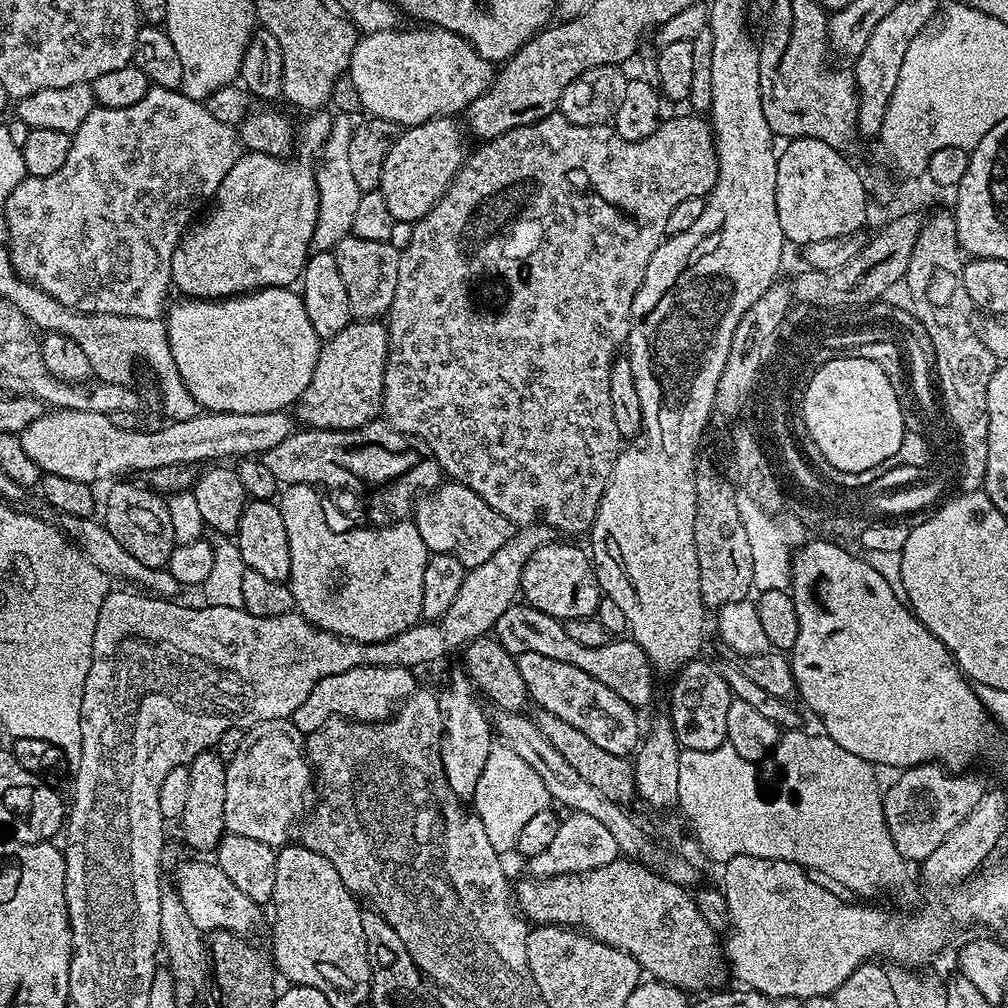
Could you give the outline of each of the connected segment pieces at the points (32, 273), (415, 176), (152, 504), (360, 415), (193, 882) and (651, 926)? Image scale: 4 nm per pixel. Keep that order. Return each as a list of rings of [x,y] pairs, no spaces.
[[[152,86],[149,87],[145,97],[140,102],[135,102],[134,106],[128,106],[125,109],[106,109],[96,106],[86,120],[78,126],[71,139],[70,152],[66,157],[65,165],[60,170],[50,174],[49,177],[25,176],[22,182],[18,182],[18,186],[14,186],[14,194],[10,194],[6,202],[6,222],[8,223],[6,247],[12,255],[12,265],[17,276],[46,290],[46,294],[50,294],[52,298],[58,298],[62,306],[70,306],[79,312],[118,314],[147,320],[163,317],[166,305],[169,303],[168,288],[170,292],[173,287],[174,250],[193,221],[201,215],[205,205],[215,197],[218,186],[222,186],[222,178],[226,178],[226,174],[234,170],[234,162],[238,162],[238,158],[242,155],[242,145],[237,129],[226,122],[218,122],[218,118],[211,116],[207,106],[201,101],[186,98],[183,91]]]
[[[440,116],[437,120],[427,120],[421,124],[405,127],[401,131],[400,137],[394,142],[394,146],[390,146],[390,150],[386,154],[386,162],[382,162],[382,178],[378,190],[382,194],[382,198],[386,198],[386,207],[389,208],[390,214],[396,221],[415,222],[421,220],[443,198],[445,190],[452,185],[452,180],[466,159],[465,133],[462,128],[462,133],[460,133],[456,122],[451,116]]]
[[[116,482],[111,485],[108,497],[102,500],[102,523],[114,534],[118,546],[126,554],[134,554],[138,562],[147,568],[163,568],[167,565],[172,549],[178,543],[177,521],[170,514],[167,499],[161,493],[140,484]]]
[[[356,320],[320,345],[314,378],[299,398],[294,416],[301,425],[330,430],[354,430],[381,415],[388,361],[388,325],[380,320]]]
[[[192,858],[196,860],[188,860],[176,872],[176,884],[174,891],[182,898],[182,906],[186,908],[186,914],[190,914],[190,922],[194,922],[194,926],[198,926],[198,930],[205,934],[209,932],[234,932],[237,934],[252,934],[252,931],[260,924],[261,905],[255,904],[250,898],[246,898],[246,894],[242,894],[242,890],[238,890],[238,886],[234,886],[234,882],[230,882],[230,878],[226,878],[226,874],[222,874],[222,870],[208,858]]]
[[[618,858],[606,866],[600,866],[598,870],[581,872],[578,876],[527,879],[520,885],[515,885],[514,900],[519,911],[533,925],[558,924],[569,930],[579,930],[586,936],[593,936],[598,942],[609,944],[610,947],[617,948],[630,958],[636,959],[651,979],[660,980],[672,988],[683,988],[688,994],[719,989],[727,981],[724,979],[730,976],[721,937],[706,924],[698,912],[695,895],[689,889],[662,878],[657,872],[650,871],[644,864],[627,858]]]

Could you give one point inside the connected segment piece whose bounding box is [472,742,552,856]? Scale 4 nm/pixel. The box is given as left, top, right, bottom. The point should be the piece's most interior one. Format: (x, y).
(509, 793)

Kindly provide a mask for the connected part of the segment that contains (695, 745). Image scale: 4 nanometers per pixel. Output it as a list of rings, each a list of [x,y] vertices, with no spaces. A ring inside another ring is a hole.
[[[697,658],[691,660],[685,668],[680,669],[675,677],[676,685],[672,688],[672,712],[670,719],[676,737],[680,740],[681,749],[689,748],[690,750],[714,750],[721,748],[728,739],[726,734],[726,714],[730,710],[733,702],[732,691],[728,689],[728,683],[721,678],[719,671],[708,664],[703,664],[703,659]]]

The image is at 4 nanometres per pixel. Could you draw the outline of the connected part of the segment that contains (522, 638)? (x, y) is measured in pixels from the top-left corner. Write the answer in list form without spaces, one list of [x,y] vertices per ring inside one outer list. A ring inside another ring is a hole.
[[[516,602],[512,607],[507,608],[502,614],[502,618],[498,618],[494,635],[500,645],[514,657],[519,656],[521,652],[546,654],[546,658],[558,658],[558,662],[570,662],[570,666],[578,666],[578,670],[586,670],[586,674],[590,674],[590,678],[598,678],[598,682],[602,682],[602,686],[610,686],[610,690],[614,690],[614,694],[618,694],[618,698],[625,700],[632,708],[639,709],[640,704],[646,703],[652,696],[654,669],[649,664],[642,646],[638,646],[631,638],[614,638],[606,646],[582,646],[575,638],[570,638],[570,634],[566,634],[563,620],[556,620],[550,614],[532,607],[527,602]]]

